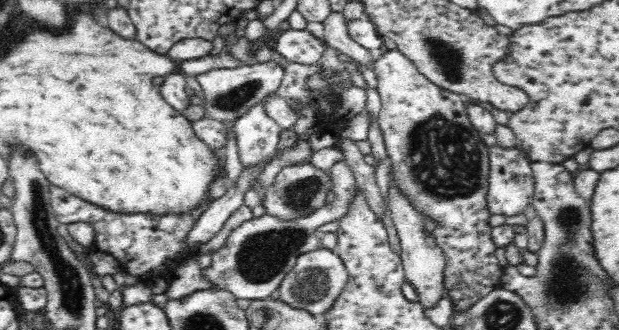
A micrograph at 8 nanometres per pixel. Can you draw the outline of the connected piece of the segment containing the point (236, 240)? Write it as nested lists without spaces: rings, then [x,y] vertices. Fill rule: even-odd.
[[[338,162],[330,173],[334,197],[331,203],[316,209],[313,215],[295,221],[280,221],[268,214],[252,217],[231,231],[224,244],[212,255],[211,265],[202,270],[203,278],[213,289],[228,290],[238,299],[268,299],[281,287],[286,274],[295,265],[296,258],[316,249],[314,244],[304,244],[304,232],[312,232],[322,224],[329,224],[348,214],[356,195],[360,194],[355,176],[347,163]]]

